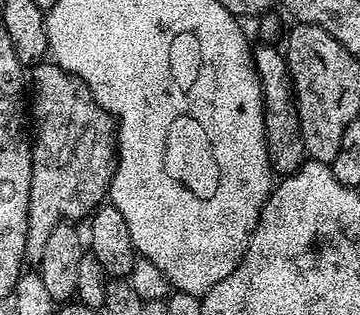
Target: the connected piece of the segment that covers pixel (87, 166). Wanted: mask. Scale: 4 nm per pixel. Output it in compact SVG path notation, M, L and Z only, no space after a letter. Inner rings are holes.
M59 64L33 65L32 182L28 198L26 260L37 262L44 254L48 234L63 221L85 221L107 199L118 154L116 121L98 105L90 87Z

